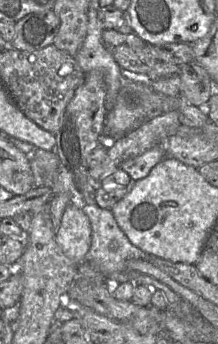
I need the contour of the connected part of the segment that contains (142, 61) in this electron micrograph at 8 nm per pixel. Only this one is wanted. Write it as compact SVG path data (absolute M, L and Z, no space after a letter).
M107 29L102 33L102 41L127 79L150 85L150 79L163 77L168 72L179 72L181 75L179 65L154 58L149 52L149 46L154 45L146 43L134 32L122 34L115 29Z

